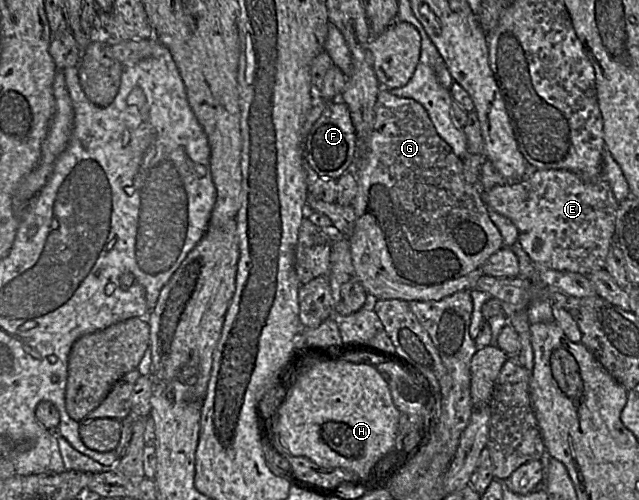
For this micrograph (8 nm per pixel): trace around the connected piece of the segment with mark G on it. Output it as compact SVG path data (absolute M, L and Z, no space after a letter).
M383 86L377 95L374 106L374 123L370 134L368 149L359 165L353 169L357 176L357 193L351 207L356 215L355 227L350 240L350 252L356 276L365 291L367 301L364 308L373 309L376 301L399 299L411 301L437 301L463 290L472 290L482 277L482 267L491 255L504 246L502 236L488 215L488 207L482 200L482 188L479 184L470 184L464 178L462 158L457 156L451 147L438 135L424 107L411 98L398 97Z

